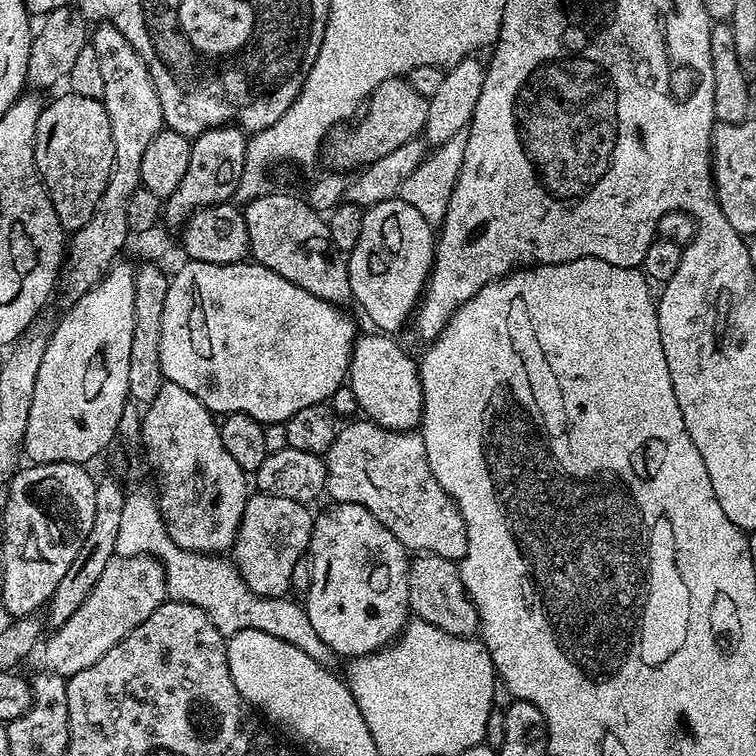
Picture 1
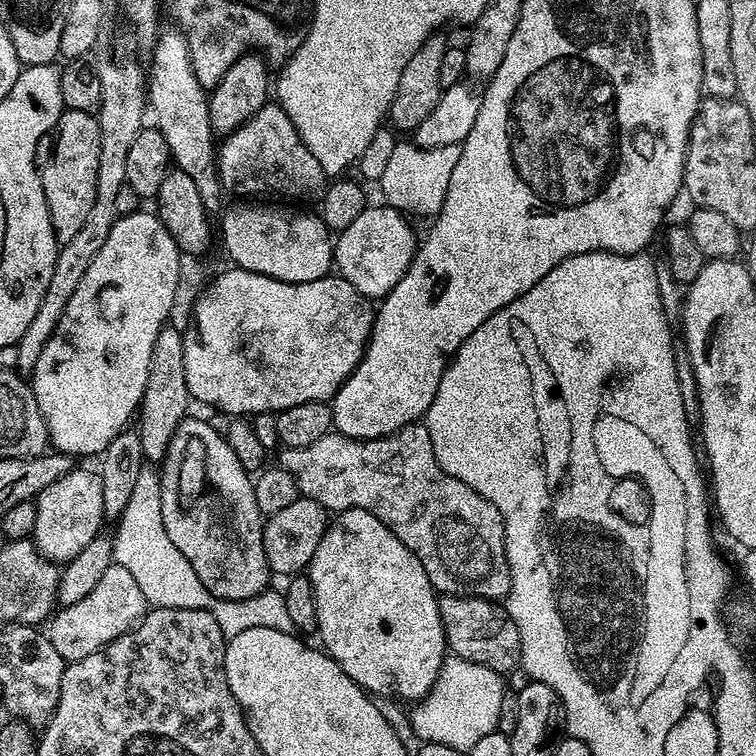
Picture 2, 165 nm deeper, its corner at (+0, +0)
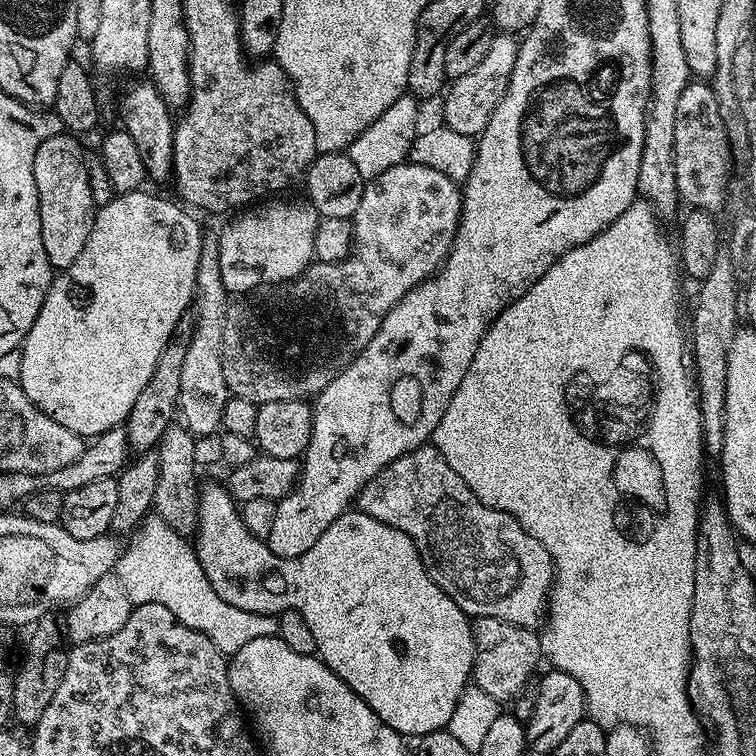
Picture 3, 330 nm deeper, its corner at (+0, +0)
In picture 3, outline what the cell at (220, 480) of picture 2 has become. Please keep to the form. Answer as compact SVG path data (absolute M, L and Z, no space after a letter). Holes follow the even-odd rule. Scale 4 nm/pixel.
M223 483L208 484L205 488L203 485L199 489L196 501L194 551L210 586L214 586L214 594L218 594L218 598L238 606L238 610L257 612L267 616L279 614L286 610L298 610L298 614L302 614L302 618L306 618L306 622L314 634L316 655L319 656L320 661L330 670L334 670L334 674L338 674L338 678L342 678L342 682L346 682L346 686L350 686L350 690L354 690L354 694L358 694L358 698L362 698L362 702L366 702L366 706L370 706L370 710L374 710L374 714L378 714L378 718L382 718L382 722L386 722L386 726L390 726L405 738L419 738L431 732L447 729L450 718L460 701L460 696L464 689L469 687L470 677L476 662L472 620L433 582L414 546L414 542L409 536L402 534L402 530L394 530L394 526L386 526L382 522L378 522L378 518L365 512L349 510L342 513L329 526L326 534L322 534L322 538L318 538L318 542L314 542L314 546L310 546L310 550L306 554L287 560L274 554L269 550L265 541L259 540L254 534L250 534L246 530L246 522L242 522L240 517L238 501L230 495Z

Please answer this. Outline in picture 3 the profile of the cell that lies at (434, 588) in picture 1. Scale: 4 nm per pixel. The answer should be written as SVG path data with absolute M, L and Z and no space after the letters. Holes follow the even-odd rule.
M478 616L472 620L472 637L476 647L476 662L471 679L475 687L486 690L490 698L512 702L521 691L529 687L528 679L537 675L536 667L542 664L539 635L533 629L514 626L505 620Z

